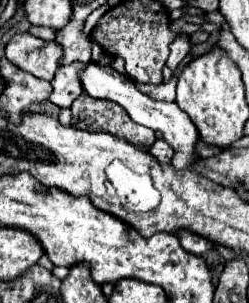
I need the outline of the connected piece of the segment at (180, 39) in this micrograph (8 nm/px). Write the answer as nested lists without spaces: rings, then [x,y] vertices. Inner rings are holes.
[[[178,33],[178,37],[174,39],[174,43],[170,45],[168,67],[174,71],[174,69],[178,67],[178,63],[186,57],[188,51],[190,51],[190,35],[186,35],[186,33]]]

